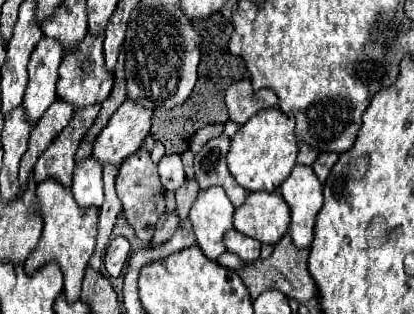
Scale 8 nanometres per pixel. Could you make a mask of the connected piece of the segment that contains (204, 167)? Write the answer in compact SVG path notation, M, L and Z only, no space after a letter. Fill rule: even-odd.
M219 135L203 145L203 149L195 155L195 179L201 189L209 189L213 185L223 187L231 203L235 207L241 207L247 191L233 179L227 169L225 157L229 153L229 143L231 139L227 135Z

